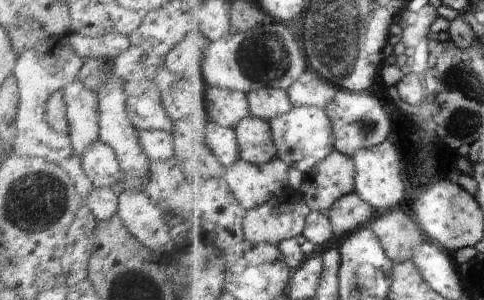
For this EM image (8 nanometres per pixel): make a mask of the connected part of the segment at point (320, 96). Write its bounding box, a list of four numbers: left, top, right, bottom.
[288,69,338,109]

